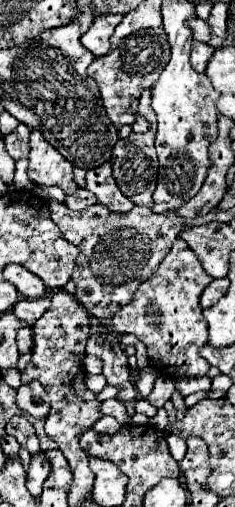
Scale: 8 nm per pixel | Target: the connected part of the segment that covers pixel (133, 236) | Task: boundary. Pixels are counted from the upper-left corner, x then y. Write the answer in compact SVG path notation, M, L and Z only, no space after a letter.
M50 201L50 217L62 231L64 239L80 249L74 267L76 299L84 309L100 321L108 321L114 313L130 303L136 287L150 279L160 261L170 251L178 233L184 229L174 211L154 213L150 207L134 207L130 213L110 213L104 205L90 205L82 211L70 211L60 201Z

